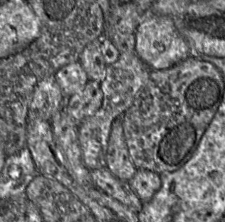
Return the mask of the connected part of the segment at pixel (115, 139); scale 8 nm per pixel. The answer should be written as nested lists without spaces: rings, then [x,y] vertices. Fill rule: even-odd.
[[[121,116],[113,122],[106,150],[106,168],[118,179],[130,181],[137,168],[129,156]]]

